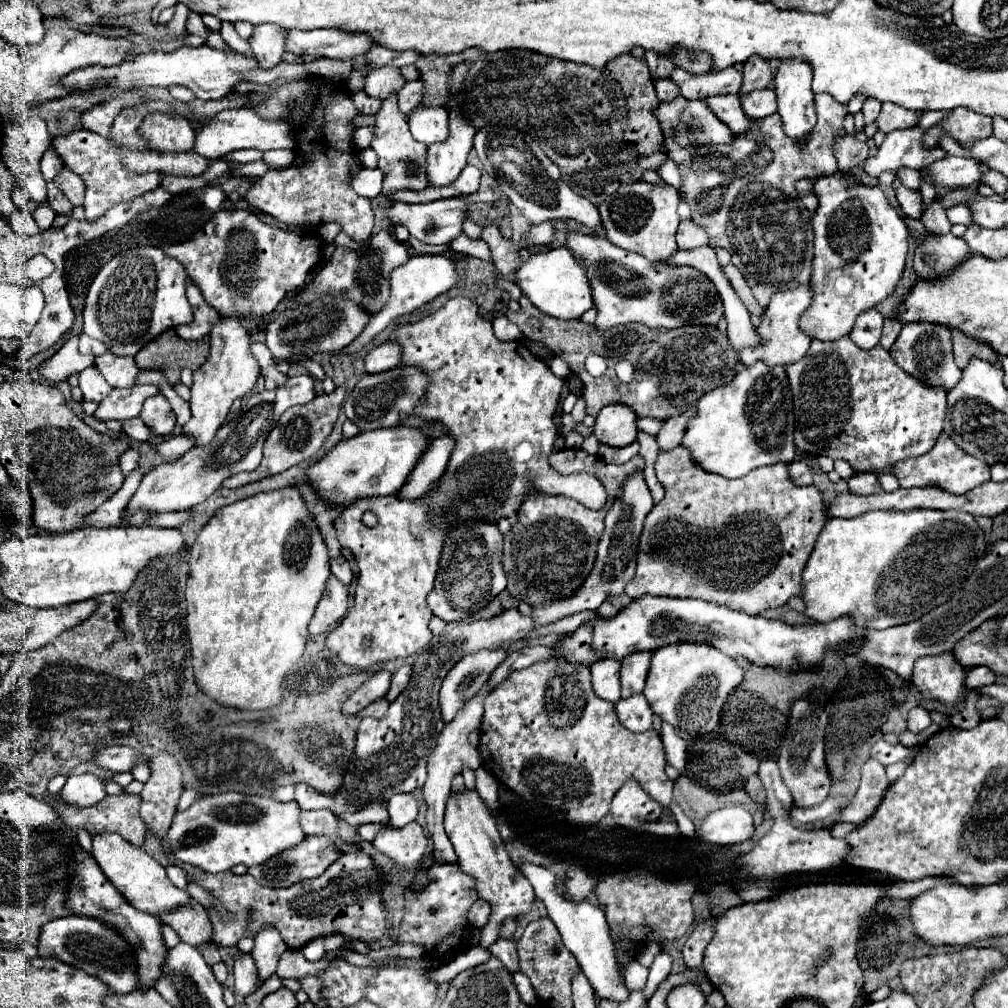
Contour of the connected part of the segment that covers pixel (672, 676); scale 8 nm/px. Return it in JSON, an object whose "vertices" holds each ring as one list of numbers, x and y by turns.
{"vertices":[[700,642,694,646,670,644,668,648,656,648,652,652,648,672,652,672,652,682,646,682,644,696,652,712,658,714,664,722,672,724,678,736,684,740,694,740,718,728,724,700,744,678,744,670,734,658,714,650,710,644]]}

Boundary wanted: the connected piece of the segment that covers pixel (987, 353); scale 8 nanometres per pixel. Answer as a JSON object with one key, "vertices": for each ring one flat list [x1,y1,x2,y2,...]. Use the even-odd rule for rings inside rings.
{"vertices":[[952,330,952,342,954,342,954,356,956,356,956,364,960,368,966,368,970,358,980,358,986,360,990,364,998,362,998,354,980,342,974,342,970,336,962,334,960,330]]}

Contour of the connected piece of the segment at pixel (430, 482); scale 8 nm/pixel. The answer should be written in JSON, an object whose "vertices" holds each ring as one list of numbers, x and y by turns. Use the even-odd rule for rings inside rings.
{"vertices":[[440,436,430,440,426,450,416,462,416,468,412,468,408,480,400,488,398,496,402,500,416,500,428,494,436,486,436,482,446,474,446,466,454,450,454,444,456,442,450,436]]}

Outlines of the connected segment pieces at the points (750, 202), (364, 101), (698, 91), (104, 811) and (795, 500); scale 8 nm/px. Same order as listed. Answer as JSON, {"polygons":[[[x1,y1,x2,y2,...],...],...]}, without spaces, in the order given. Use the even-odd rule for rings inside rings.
{"polygons":[[[818,94,816,96,818,124,816,124,812,136,808,138,808,142,804,142,804,144,798,144,792,138,788,138,782,130,780,118,770,116,770,118,756,122,756,134,752,128,752,132,748,132,748,136,736,136,736,144,732,144,732,148,728,148,728,146,682,148,676,144,674,130,676,130,680,112,684,110,684,104,688,104,688,100,678,96,672,102,662,102,656,110,660,128,666,136,664,152,682,170,680,194,684,194,690,200,692,220,696,220,698,224,704,224,704,228,710,236,710,246,712,248,722,246,732,254,732,264,742,266,742,274,746,276,758,304,762,308,766,308,772,292,792,290,810,280,810,272,812,272,812,218,810,218,810,214,812,212,808,208,804,208,804,204,796,196,794,182,800,178,812,178,818,174,836,172,838,162,834,158,832,144,838,138,838,132,842,130,842,118,848,114,848,110,844,104,832,100,832,96]],[[364,91,352,92,350,97,355,107,363,115,375,114,381,107,381,102,377,98,368,96]],[[676,68,670,76,680,86,680,92,688,100,698,100,704,96,718,96,718,94,738,94,742,84,742,74,736,68,726,68,724,72,696,76,682,68]],[[118,794,118,796,106,796,100,804,92,806,92,808,72,808,72,806,66,806,66,804,60,804,58,796,46,796,46,800,60,812,62,820,66,822,68,830,78,830,78,828,88,828,90,834,106,834,106,832,116,832,116,834,122,834,126,840,130,840,132,844,136,846,142,846,144,844,144,832,146,832,146,826,140,818,140,796,132,796,132,794]],[[676,446,672,452,660,452,656,460,656,476,664,486,666,496,660,504,654,504,646,516,638,546,636,576,624,588,630,598,640,598,644,594,700,598,732,610,744,610,746,614,760,614,766,608,778,608,790,598,802,596,802,570,826,524,824,498,818,488,796,488,792,480,788,480,786,464,756,468,738,480,728,480,692,466,684,446],[702,536,718,538,720,544,706,544],[690,546,696,546,698,552,702,550,700,558,696,556,696,562,690,562],[706,546,720,546,722,554,718,556]]]}

